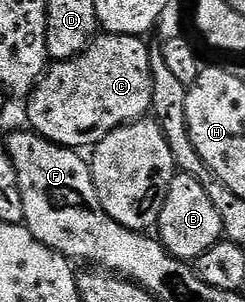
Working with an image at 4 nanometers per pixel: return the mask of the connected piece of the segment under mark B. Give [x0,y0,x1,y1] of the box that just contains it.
[157,173,224,261]

